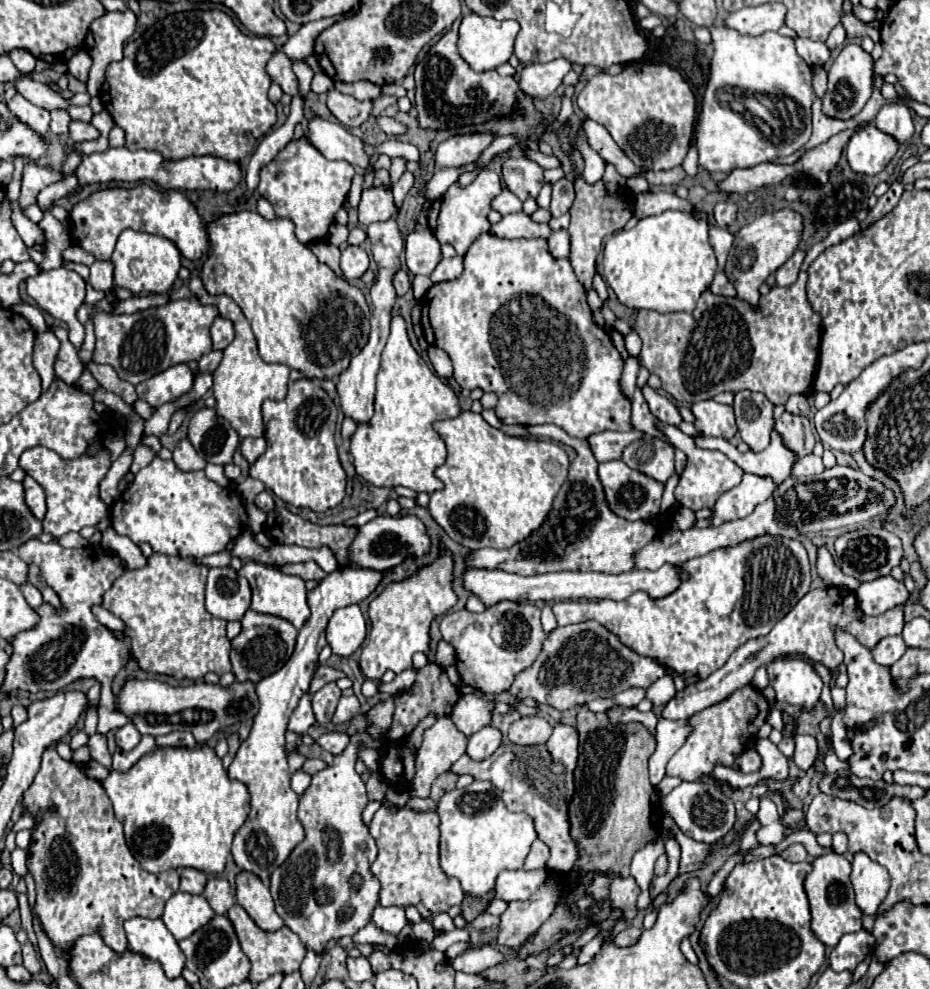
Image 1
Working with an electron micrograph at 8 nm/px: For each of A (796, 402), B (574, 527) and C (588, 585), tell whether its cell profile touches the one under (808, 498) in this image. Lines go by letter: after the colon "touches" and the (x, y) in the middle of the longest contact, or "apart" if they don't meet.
A: apart
B: touches (643, 547)
C: touches (657, 568)

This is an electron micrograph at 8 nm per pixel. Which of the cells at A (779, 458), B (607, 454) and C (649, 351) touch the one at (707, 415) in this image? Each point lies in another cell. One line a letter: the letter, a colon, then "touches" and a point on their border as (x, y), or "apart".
A: touches (716, 437)
B: apart
C: touches (702, 400)

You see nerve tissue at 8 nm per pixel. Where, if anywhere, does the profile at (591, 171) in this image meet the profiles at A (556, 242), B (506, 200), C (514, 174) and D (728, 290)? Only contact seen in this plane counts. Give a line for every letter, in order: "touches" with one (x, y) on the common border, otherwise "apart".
A: apart
B: apart
C: apart
D: apart

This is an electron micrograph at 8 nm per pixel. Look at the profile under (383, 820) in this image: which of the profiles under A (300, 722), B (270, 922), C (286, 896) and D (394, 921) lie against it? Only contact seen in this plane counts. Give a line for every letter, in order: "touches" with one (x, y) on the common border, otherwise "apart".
A: apart
B: apart
C: touches (373, 862)
D: touches (391, 905)

